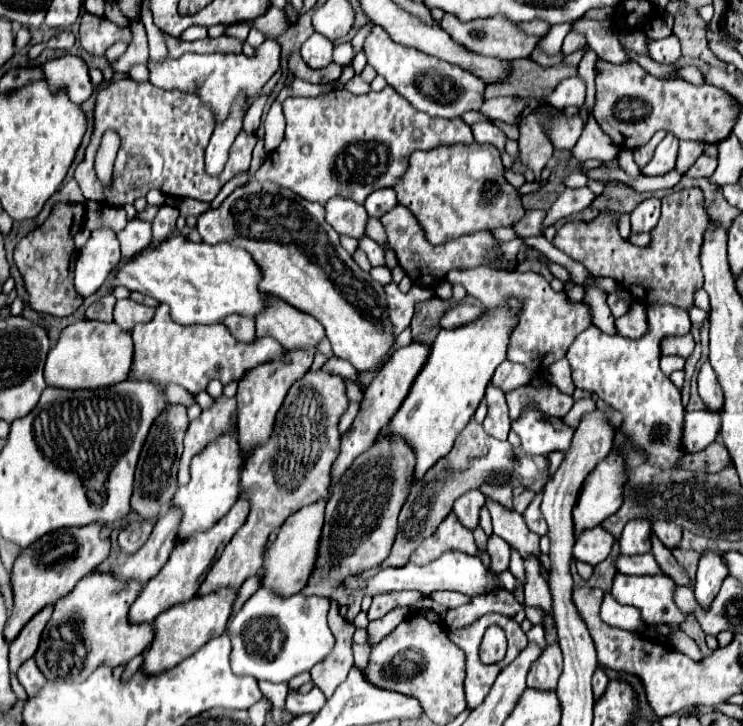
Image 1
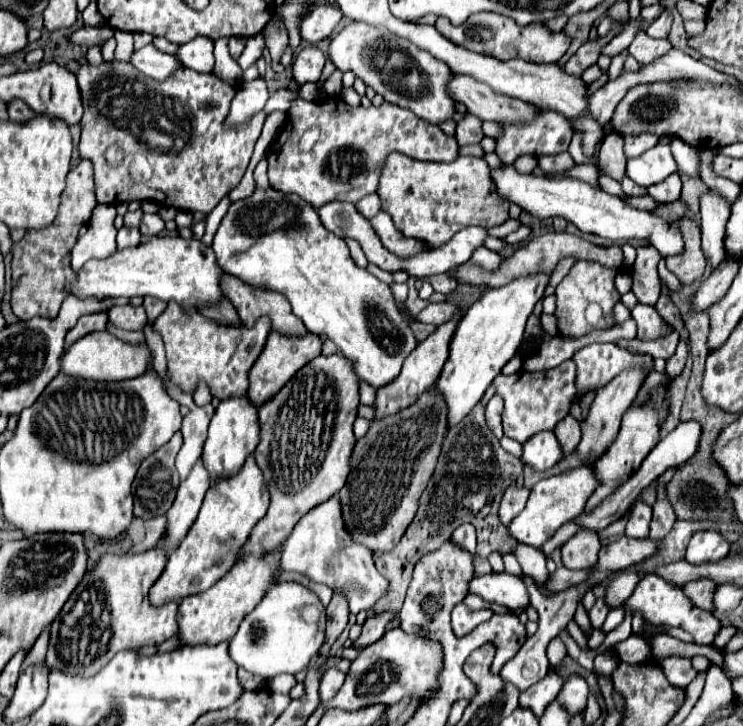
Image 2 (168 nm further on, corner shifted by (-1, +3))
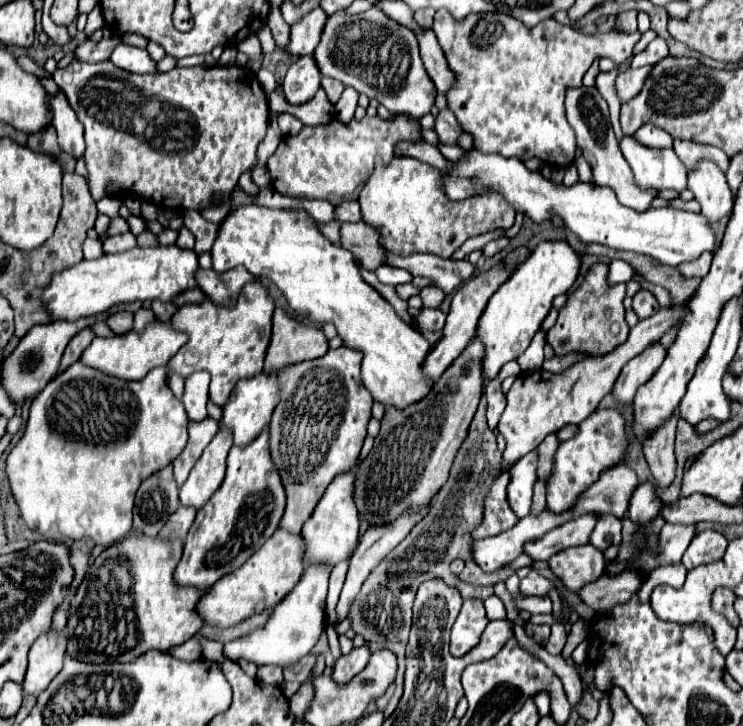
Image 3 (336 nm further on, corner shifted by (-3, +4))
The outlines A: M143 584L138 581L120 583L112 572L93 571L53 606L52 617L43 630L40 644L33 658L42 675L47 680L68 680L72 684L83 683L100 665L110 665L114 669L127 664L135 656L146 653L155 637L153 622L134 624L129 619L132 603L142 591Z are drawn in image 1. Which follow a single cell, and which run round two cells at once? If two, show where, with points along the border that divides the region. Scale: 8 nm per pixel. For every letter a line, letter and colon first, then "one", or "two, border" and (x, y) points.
A: one

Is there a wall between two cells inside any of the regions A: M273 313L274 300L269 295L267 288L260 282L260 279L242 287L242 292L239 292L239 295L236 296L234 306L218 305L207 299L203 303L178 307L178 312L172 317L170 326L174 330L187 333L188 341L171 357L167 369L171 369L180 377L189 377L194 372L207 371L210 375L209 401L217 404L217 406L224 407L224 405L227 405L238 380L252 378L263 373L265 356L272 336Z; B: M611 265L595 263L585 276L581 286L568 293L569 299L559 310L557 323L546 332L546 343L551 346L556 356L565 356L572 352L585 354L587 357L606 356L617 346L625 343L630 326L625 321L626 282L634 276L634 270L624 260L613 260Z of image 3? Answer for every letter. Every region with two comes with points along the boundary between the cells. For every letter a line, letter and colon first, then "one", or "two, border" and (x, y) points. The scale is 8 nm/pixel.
A: one
B: two, border (608, 266), (606, 282), (609, 285), (616, 283), (625, 284)

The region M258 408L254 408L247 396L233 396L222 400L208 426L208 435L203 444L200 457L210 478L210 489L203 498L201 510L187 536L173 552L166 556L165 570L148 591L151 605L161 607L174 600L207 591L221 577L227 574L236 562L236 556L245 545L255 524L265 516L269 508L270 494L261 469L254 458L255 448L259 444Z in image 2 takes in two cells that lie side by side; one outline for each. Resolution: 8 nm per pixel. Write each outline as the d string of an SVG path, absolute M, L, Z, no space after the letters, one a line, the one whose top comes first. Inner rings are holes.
M233 396L222 400L208 426L208 435L200 457L210 478L210 486L230 479L241 471L245 460L254 454L259 444L258 408L254 408L247 396Z
M251 454L239 473L210 486L187 536L166 556L165 570L149 588L151 605L161 607L174 600L180 601L183 597L207 591L217 583L234 566L238 552L255 524L265 516L269 502L269 489Z

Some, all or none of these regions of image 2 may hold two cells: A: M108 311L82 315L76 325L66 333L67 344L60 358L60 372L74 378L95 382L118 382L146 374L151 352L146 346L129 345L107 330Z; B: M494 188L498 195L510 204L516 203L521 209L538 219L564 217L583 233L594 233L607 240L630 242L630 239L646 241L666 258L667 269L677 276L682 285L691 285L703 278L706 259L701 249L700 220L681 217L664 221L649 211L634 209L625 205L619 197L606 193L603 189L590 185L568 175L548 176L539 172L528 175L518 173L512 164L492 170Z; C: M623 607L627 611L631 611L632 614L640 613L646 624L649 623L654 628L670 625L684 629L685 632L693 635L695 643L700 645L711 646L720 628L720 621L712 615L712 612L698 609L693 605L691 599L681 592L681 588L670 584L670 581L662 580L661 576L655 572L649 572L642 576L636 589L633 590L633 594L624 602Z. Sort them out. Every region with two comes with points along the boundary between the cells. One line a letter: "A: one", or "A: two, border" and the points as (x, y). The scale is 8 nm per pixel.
A: two, border (106, 330), (88, 332), (65, 348)
B: two, border (678, 220), (680, 235), (683, 239), (683, 250), (676, 255), (670, 255), (666, 258)
C: one

